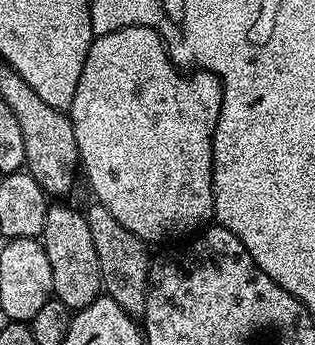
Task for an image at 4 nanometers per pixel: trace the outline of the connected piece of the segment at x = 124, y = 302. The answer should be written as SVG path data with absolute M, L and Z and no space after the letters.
M93 203L87 209L91 239L95 239L95 255L99 255L99 271L101 272L101 288L104 296L115 299L123 311L127 311L134 319L140 318L145 312L145 296L149 290L149 266L151 256L147 250L146 242L127 231L107 207Z

